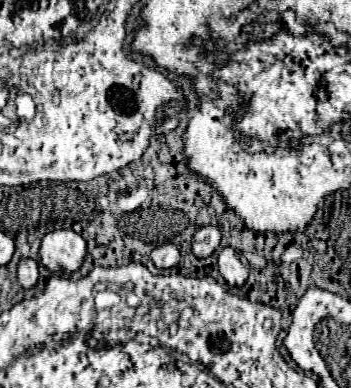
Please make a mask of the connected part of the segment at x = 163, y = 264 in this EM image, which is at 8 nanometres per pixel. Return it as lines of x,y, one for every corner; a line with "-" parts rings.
162,244
150,254
156,268
174,268
180,262
180,252
174,244

